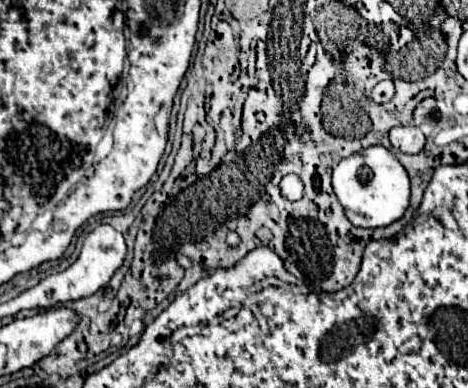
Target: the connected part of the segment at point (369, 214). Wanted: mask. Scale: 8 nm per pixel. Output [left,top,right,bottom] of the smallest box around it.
[333,145,409,227]

